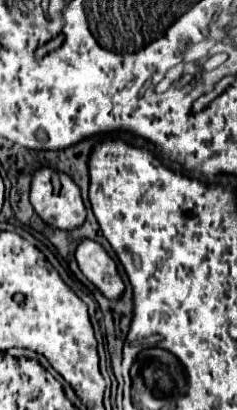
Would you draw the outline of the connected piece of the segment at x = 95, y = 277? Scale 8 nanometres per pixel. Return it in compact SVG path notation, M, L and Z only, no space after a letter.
M81 239L75 251L75 259L83 275L109 299L117 299L125 285L119 277L115 261L107 255L107 251L91 239Z

